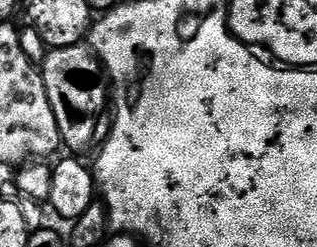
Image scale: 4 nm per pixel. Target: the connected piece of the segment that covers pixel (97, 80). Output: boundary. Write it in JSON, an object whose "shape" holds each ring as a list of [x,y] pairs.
{"shape":[[[89,45],[54,47],[39,70],[47,85],[51,109],[55,109],[62,144],[73,153],[100,148],[113,128],[114,112],[111,110],[111,80],[97,52]]]}

